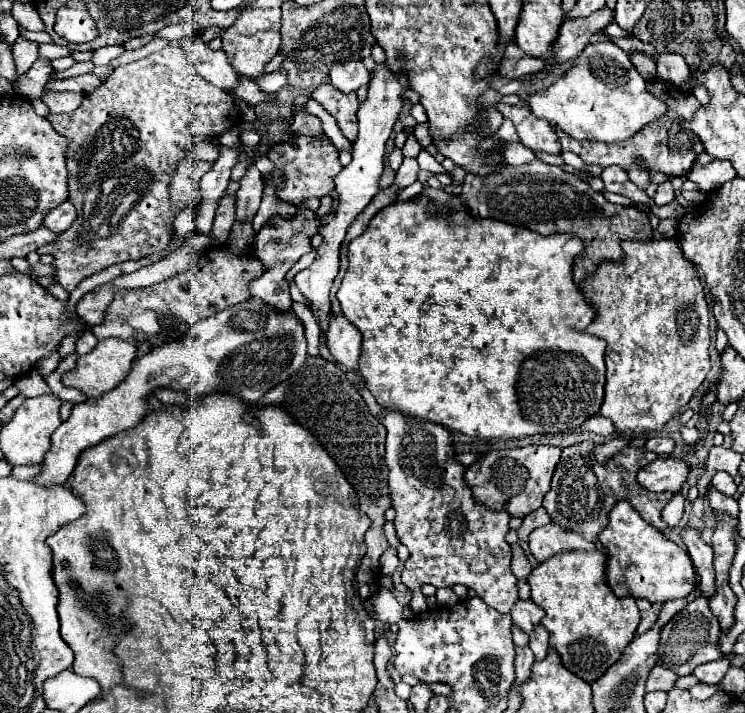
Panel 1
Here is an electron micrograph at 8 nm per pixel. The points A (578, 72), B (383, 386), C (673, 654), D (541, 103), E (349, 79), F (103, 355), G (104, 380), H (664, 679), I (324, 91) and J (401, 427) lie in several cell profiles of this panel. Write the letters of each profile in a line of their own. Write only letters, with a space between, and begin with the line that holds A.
A D
B
C
E
F G
H
I
J

